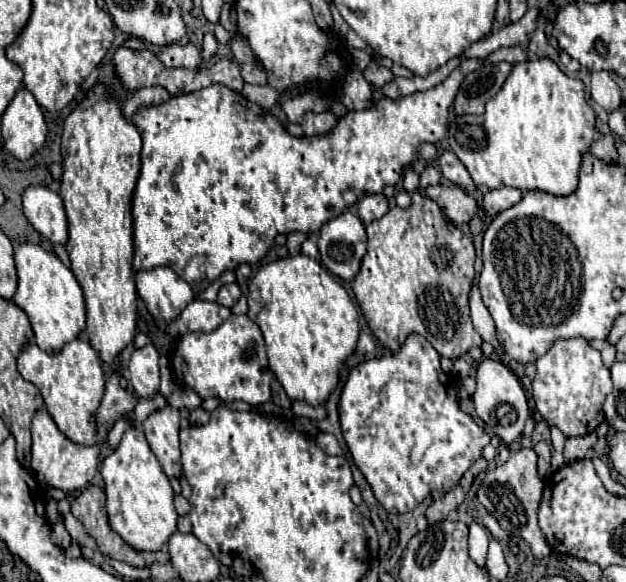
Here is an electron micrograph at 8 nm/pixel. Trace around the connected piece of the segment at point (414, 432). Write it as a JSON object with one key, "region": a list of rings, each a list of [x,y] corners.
{"region":[[[408,335],[404,345],[392,353],[368,359],[350,369],[342,387],[338,413],[342,437],[350,449],[356,467],[370,483],[376,501],[392,515],[402,515],[416,509],[432,493],[448,493],[458,483],[464,471],[482,457],[490,435],[478,421],[464,413],[458,403],[458,393],[448,387],[448,377],[442,373],[440,355],[422,335]]]}

